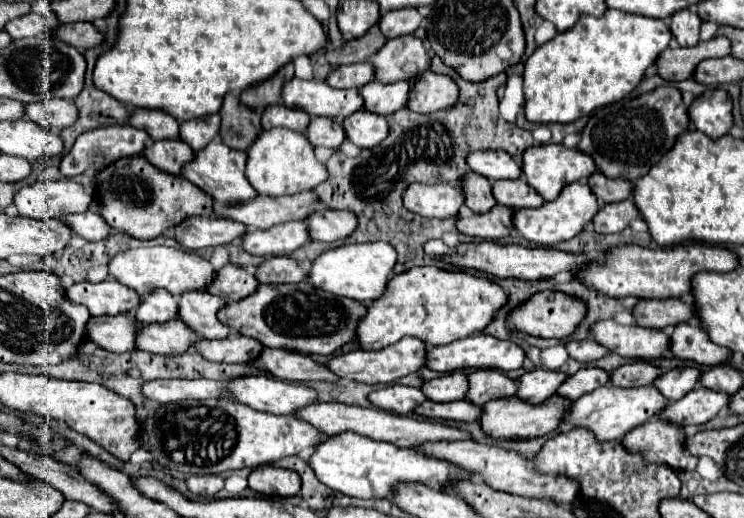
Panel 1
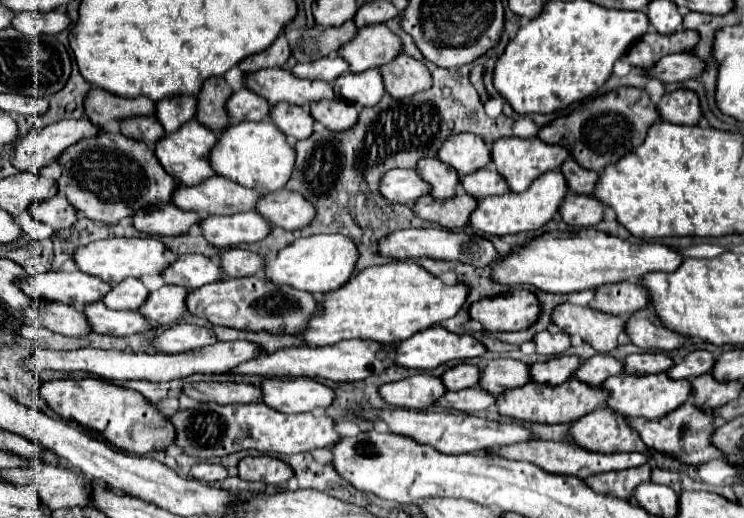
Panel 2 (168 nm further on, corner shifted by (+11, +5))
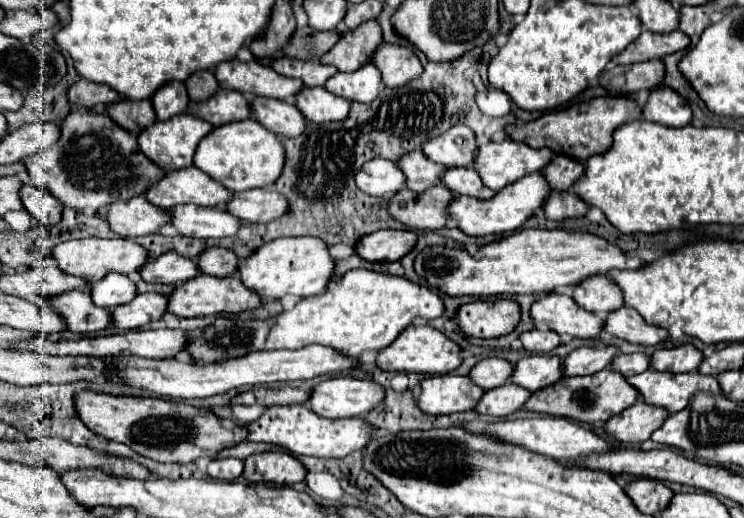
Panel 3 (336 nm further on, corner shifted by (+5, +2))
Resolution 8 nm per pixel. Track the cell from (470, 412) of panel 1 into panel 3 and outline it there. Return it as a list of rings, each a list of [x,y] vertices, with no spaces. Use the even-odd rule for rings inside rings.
[[[506,382],[504,386],[488,390],[476,404],[474,412],[502,418],[502,416],[508,416],[510,412],[522,408],[528,398],[530,398],[530,392],[526,388]]]

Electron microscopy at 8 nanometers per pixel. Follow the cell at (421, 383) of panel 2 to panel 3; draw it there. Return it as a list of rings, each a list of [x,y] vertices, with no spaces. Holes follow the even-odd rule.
[[[446,374],[422,380],[422,392],[416,396],[416,406],[426,414],[468,412],[478,404],[484,390],[472,384],[468,376]]]

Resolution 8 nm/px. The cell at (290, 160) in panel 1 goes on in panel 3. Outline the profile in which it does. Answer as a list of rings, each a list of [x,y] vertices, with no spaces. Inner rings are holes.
[[[252,118],[218,126],[214,132],[210,132],[210,136],[202,138],[202,144],[198,144],[198,152],[194,154],[194,164],[232,192],[272,186],[274,180],[278,180],[278,176],[282,174],[284,162],[286,148],[280,138],[268,128],[262,128],[262,124]]]

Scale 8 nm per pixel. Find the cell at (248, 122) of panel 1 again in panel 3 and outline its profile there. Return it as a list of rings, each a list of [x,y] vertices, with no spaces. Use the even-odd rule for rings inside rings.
[[[194,72],[194,76],[186,80],[186,88],[192,102],[204,102],[210,96],[214,96],[220,86],[212,72]]]

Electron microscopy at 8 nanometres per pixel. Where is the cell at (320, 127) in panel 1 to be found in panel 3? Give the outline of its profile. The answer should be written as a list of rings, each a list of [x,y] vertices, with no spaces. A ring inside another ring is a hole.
[[[254,98],[252,114],[262,126],[286,138],[296,138],[306,130],[306,118],[294,104],[286,100],[280,102],[274,98]]]

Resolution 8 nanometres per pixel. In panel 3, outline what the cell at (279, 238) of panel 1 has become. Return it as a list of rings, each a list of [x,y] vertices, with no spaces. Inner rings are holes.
[[[180,204],[172,208],[172,226],[190,238],[228,238],[236,236],[242,220],[224,208],[204,208],[196,204]]]

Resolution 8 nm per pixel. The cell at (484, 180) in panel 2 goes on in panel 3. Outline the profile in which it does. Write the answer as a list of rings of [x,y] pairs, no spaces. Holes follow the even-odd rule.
[[[450,168],[442,176],[442,184],[446,184],[456,194],[466,194],[474,198],[492,198],[496,192],[482,184],[480,174],[474,168]]]

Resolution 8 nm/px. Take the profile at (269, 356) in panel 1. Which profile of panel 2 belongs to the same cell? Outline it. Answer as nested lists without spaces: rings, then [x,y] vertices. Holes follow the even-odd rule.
[[[218,341],[208,347],[192,349],[188,353],[178,355],[164,355],[164,353],[126,353],[118,349],[72,349],[72,351],[52,351],[38,347],[30,357],[24,359],[24,369],[42,375],[44,371],[86,371],[102,379],[114,379],[114,381],[130,381],[130,379],[146,379],[146,381],[172,381],[172,379],[186,379],[192,373],[224,373],[234,369],[236,365],[252,359],[258,351],[258,345],[248,341]]]

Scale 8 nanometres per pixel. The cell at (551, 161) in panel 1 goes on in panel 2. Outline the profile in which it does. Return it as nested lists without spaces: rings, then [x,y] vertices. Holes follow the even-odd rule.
[[[502,137],[498,141],[492,143],[490,149],[490,157],[492,163],[496,167],[496,171],[504,177],[504,181],[508,183],[510,191],[514,193],[522,193],[528,189],[528,185],[542,173],[552,171],[552,169],[560,169],[560,165],[566,161],[570,153],[560,147],[560,145],[548,145],[544,141],[540,141],[538,137],[532,139],[520,139],[520,137]]]

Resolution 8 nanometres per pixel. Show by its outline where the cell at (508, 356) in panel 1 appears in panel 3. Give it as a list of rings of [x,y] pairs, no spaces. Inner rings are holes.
[[[426,324],[426,326],[408,328],[406,332],[402,332],[402,336],[398,336],[398,340],[394,340],[394,344],[380,350],[380,354],[376,358],[376,364],[382,370],[394,370],[394,372],[448,374],[462,364],[462,354],[460,352],[462,352],[462,348],[454,340],[450,340],[440,330]]]

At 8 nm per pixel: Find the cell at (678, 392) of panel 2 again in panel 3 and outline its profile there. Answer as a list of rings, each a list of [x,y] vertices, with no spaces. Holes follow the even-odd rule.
[[[648,368],[646,372],[638,376],[626,378],[626,382],[632,384],[640,392],[640,398],[646,404],[660,406],[670,414],[686,408],[688,398],[698,390],[706,390],[714,396],[720,394],[720,386],[716,378],[704,376],[698,372],[672,374],[672,372],[656,372]]]

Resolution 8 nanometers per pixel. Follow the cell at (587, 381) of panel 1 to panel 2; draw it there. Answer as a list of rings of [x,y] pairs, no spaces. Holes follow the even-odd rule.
[[[594,355],[586,361],[582,361],[582,365],[578,367],[578,371],[574,373],[574,377],[578,377],[580,381],[586,381],[590,385],[602,385],[610,375],[620,375],[624,369],[622,361],[614,359],[612,355]]]

